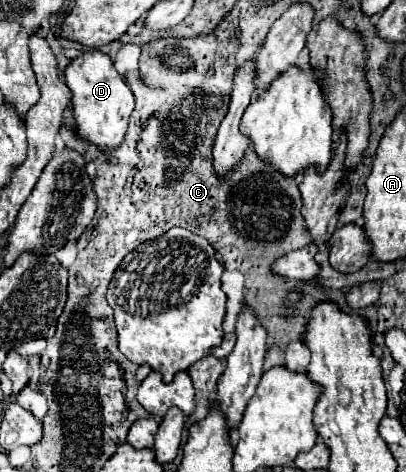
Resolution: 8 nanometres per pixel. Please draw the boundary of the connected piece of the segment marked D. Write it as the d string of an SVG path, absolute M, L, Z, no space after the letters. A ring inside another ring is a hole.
M86 51L72 59L72 63L64 71L64 79L68 89L72 91L72 111L76 119L76 131L86 139L96 143L102 151L108 147L118 147L124 139L128 117L134 109L134 95L126 85L124 77L116 71L114 61L98 51Z

